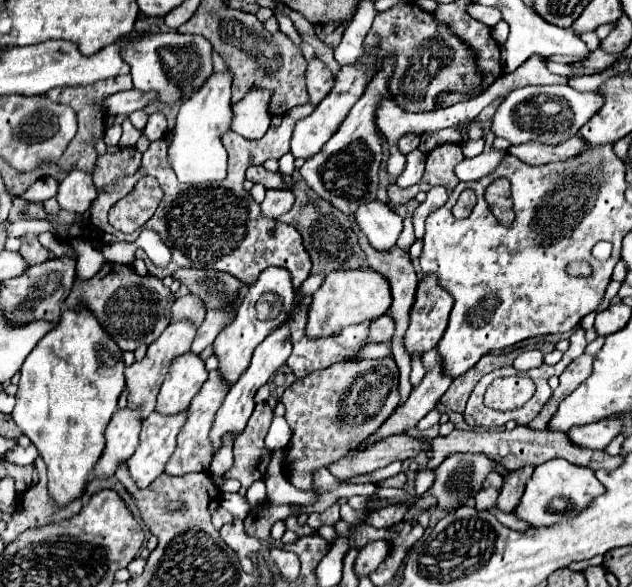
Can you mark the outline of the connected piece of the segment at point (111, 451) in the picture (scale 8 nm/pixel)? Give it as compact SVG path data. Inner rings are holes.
M130 406L116 410L106 428L106 448L94 468L96 478L114 474L116 466L134 454L138 446L140 426L142 426L142 416L138 414L138 410Z

